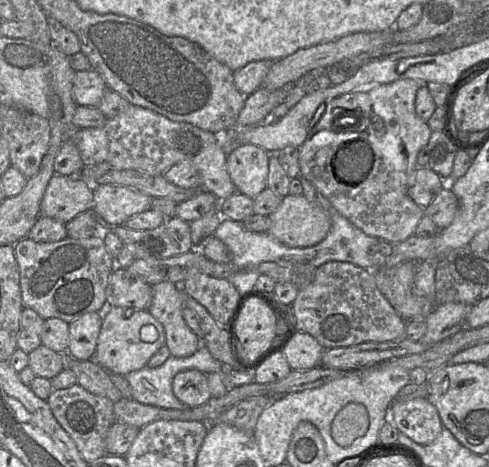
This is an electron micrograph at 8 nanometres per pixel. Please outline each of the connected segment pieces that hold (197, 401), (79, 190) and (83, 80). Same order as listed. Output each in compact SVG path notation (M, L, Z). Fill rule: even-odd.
M184 370L175 375L172 382L175 397L186 407L205 404L211 397L207 374L197 370Z
M54 174L45 190L40 216L67 224L77 215L93 209L93 190L81 177Z
M95 70L76 71L73 81L73 98L78 106L97 107L107 86Z

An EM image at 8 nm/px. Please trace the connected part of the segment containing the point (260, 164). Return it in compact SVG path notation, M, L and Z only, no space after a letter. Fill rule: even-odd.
M252 144L235 145L228 149L227 171L236 192L255 198L267 187L269 153Z

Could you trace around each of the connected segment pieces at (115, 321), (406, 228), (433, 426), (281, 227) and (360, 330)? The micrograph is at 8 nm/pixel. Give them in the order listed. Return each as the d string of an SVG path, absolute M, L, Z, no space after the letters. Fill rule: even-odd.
M107 307L92 358L108 372L126 376L132 371L145 367L150 358L165 344L163 325L148 310L131 307Z
M405 78L328 100L307 139L299 147L301 177L310 181L342 216L362 232L389 244L397 244L414 235L424 216L424 209L407 193L410 176L417 168L418 153L426 147L432 133L415 109L416 93L421 85L415 79Z
M427 397L393 401L389 409L389 420L399 432L422 445L432 443L443 428L437 408Z
M288 194L283 197L281 204L269 215L269 218L270 227L268 233L280 243L291 248L305 248L318 244L327 236L331 227L331 219L328 212L318 204L308 201L302 194L298 196Z
M329 261L317 267L313 282L299 290L295 300L287 306L287 309L295 330L310 334L324 349L405 339L406 322L377 288L374 272L349 262Z

